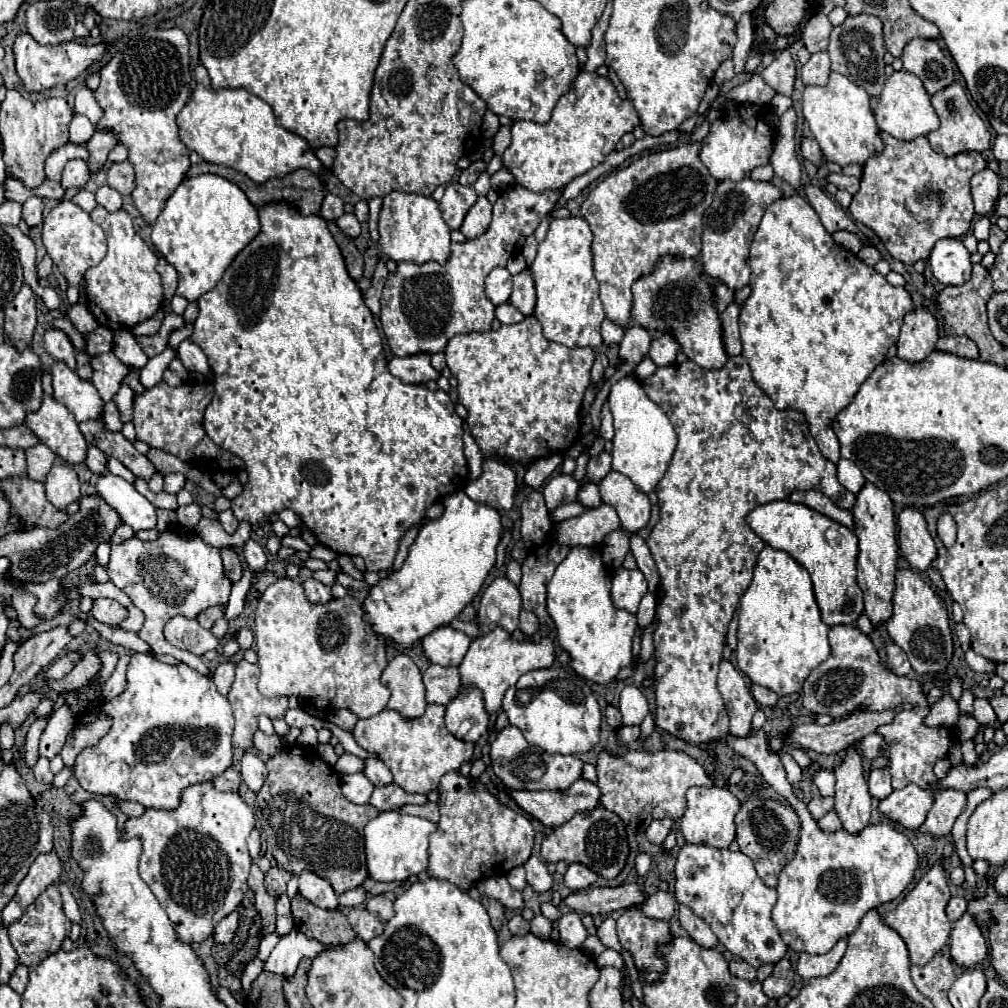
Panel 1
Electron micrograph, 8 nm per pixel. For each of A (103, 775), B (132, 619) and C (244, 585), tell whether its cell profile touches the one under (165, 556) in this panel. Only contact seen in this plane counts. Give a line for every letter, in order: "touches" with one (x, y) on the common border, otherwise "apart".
A: touches (193, 668)
B: touches (142, 614)
C: touches (229, 595)

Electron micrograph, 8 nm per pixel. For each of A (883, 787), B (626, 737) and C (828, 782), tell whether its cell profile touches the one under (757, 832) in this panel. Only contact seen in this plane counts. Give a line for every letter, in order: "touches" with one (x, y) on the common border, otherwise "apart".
A: apart
B: apart
C: apart

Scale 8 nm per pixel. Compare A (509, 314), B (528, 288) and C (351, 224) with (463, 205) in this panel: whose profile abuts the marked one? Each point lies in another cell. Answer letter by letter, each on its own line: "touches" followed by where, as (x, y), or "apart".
A: apart
B: apart
C: apart

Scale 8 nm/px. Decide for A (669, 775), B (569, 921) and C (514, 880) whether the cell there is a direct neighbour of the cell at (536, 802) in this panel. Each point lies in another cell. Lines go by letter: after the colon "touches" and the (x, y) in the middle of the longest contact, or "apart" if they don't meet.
A: touches (599, 791)
B: apart
C: apart

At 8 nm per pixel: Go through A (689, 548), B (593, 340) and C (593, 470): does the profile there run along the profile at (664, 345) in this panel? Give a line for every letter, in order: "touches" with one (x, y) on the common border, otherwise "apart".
A: touches (666, 365)
B: apart
C: apart

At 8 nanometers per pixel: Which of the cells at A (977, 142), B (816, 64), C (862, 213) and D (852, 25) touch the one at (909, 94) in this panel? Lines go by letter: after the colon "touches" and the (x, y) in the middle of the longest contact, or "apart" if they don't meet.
A: touches (936, 114)
B: apart
C: touches (899, 138)
D: touches (882, 86)

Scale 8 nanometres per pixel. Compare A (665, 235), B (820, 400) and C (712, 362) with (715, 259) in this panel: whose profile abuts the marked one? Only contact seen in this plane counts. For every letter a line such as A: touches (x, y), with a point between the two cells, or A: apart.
A: touches (702, 220)
B: touches (754, 237)
C: touches (706, 273)

